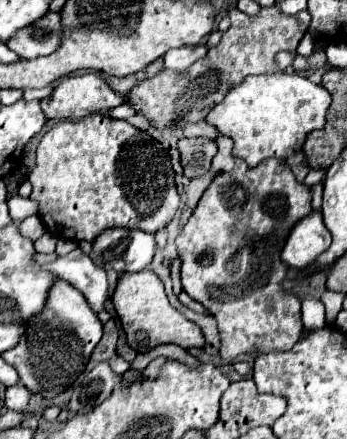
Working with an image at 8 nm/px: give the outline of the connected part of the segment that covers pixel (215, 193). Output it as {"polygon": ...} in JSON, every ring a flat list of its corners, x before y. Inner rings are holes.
{"polygon":[[236,159,236,167,228,173,218,173,216,179,210,183,210,187,206,189,206,193,202,195,198,207,194,209,190,221,182,227,180,235,176,237,176,247,178,247,178,253,180,253,180,259,182,259,182,287,184,291,196,299,198,303,202,303,212,315,214,319,218,321,218,329,220,329,220,339,222,339,222,345,220,345,220,359,222,363,230,363,232,359,236,359,238,355,242,353,270,353,270,351,288,351,294,347,294,343,302,337,304,333,304,323,302,323,302,317,300,317,300,297,294,295,294,293,288,293,282,289,282,283,284,283,284,277,286,277,286,271,288,267,282,263,280,259,280,253,284,249,284,243,294,227,294,223,302,221,304,217,308,217,312,213,312,189,304,183,298,183,292,169,286,165,286,161,278,161,278,159,266,159,262,161,258,167,248,167,246,161,242,159]]}

